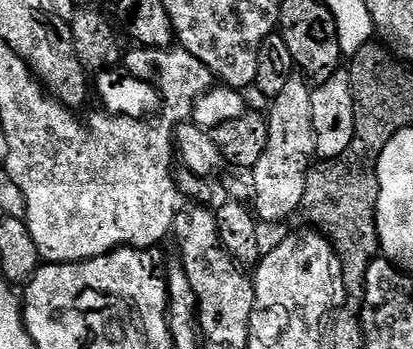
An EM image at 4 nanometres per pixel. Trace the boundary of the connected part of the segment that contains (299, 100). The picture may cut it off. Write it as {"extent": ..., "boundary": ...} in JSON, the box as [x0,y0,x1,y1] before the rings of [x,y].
{"extent":[250,73,317,224],"boundary":[[[293,73],[282,93],[270,100],[272,108],[266,111],[270,129],[266,153],[262,153],[258,165],[250,171],[250,203],[261,224],[280,223],[300,211],[306,193],[306,177],[317,158],[312,92],[304,76]]]}

